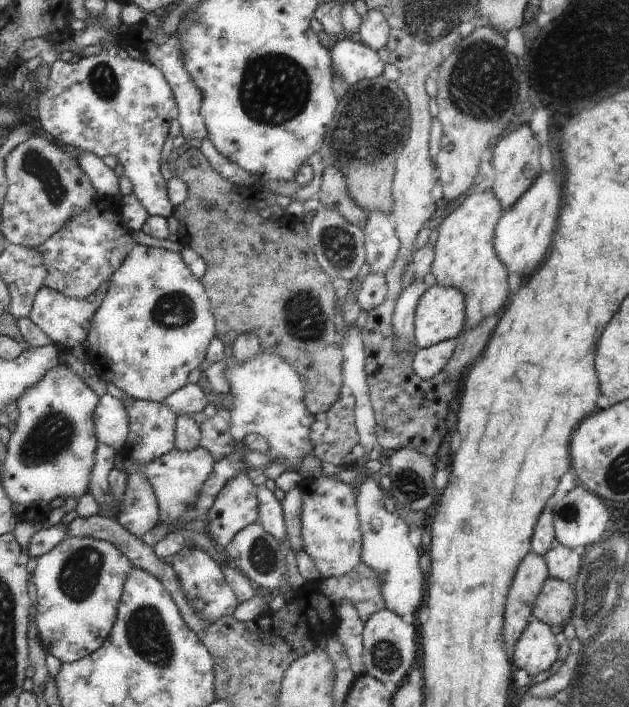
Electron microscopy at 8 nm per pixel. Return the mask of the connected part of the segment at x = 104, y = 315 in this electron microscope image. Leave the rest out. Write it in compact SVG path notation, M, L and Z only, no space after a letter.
M138 244L130 251L130 254L125 258L120 268L111 276L110 284L106 294L104 294L102 303L92 315L91 327L89 328L84 345L85 347L90 346L90 350L94 352L92 366L97 370L97 375L102 380L112 382L112 384L115 384L120 390L123 390L129 397L162 403L167 396L170 396L173 392L188 384L188 374L192 370L199 368L200 364L205 360L207 348L215 337L215 334L215 320L211 313L211 302L206 289L201 279L196 277L188 269L180 253Z

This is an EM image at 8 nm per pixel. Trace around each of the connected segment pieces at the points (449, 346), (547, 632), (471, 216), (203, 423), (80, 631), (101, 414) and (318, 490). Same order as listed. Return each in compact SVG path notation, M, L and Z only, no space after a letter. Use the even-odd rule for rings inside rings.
M450 339L425 349L418 349L413 358L413 371L425 381L436 377L452 358L456 343L456 339Z
M541 620L530 622L514 645L512 664L533 677L550 669L558 659L560 638L554 635L549 624Z
M474 190L439 226L431 273L438 285L452 287L463 293L463 332L474 328L489 316L500 314L504 308L509 272L494 248L495 228L502 215L503 210L492 191L480 193Z
M220 395L214 398L216 414L208 417L205 413L194 413L190 416L201 430L199 446L208 450L215 461L222 460L235 448L235 442L229 434L231 414L229 410L222 407Z
M72 537L64 539L50 552L39 556L36 564L33 582L38 600L34 625L47 654L53 654L62 663L71 663L92 654L104 644L115 623L124 581L134 568L132 563L116 545L94 537Z
M106 393L93 412L98 444L122 450L129 433L129 416L122 400Z
M333 473L319 477L303 476L298 484L299 495L301 496L302 512L302 534L303 551L310 556L322 578L341 577L349 572L361 562L362 533L357 504L355 503L356 489L340 481Z

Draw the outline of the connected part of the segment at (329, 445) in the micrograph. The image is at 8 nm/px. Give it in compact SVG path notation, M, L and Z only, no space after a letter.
M355 398L338 399L326 412L326 419L316 421L310 427L310 440L313 444L310 454L321 462L332 462L339 467L342 467L342 456L338 456L338 450L346 450L346 444L359 443L359 434L356 432L355 418L353 412L355 411Z

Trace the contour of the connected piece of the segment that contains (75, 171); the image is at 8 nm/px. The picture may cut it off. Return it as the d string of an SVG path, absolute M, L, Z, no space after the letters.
M36 133L14 147L5 157L4 170L8 190L1 210L1 233L12 245L35 248L48 240L63 224L75 215L75 210L87 209L96 196L88 175L64 152L60 145L47 136Z

